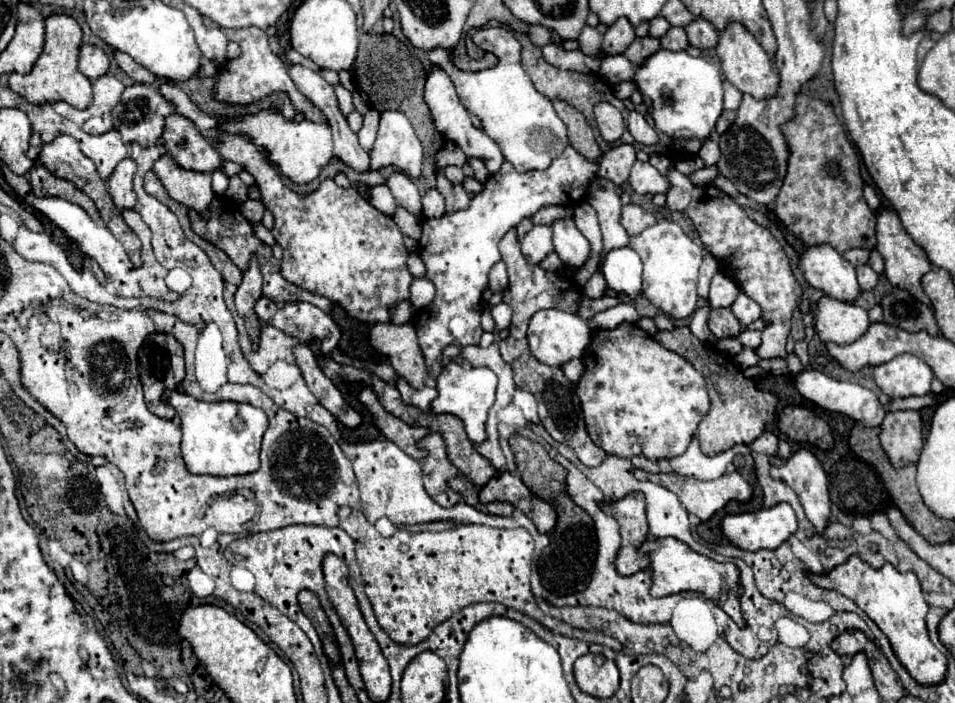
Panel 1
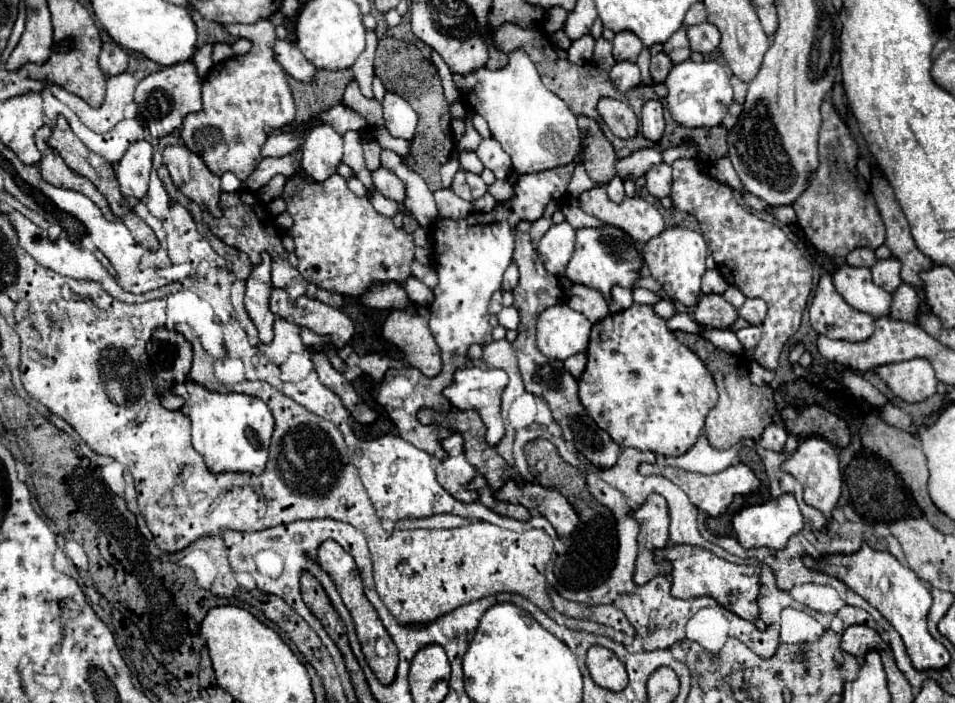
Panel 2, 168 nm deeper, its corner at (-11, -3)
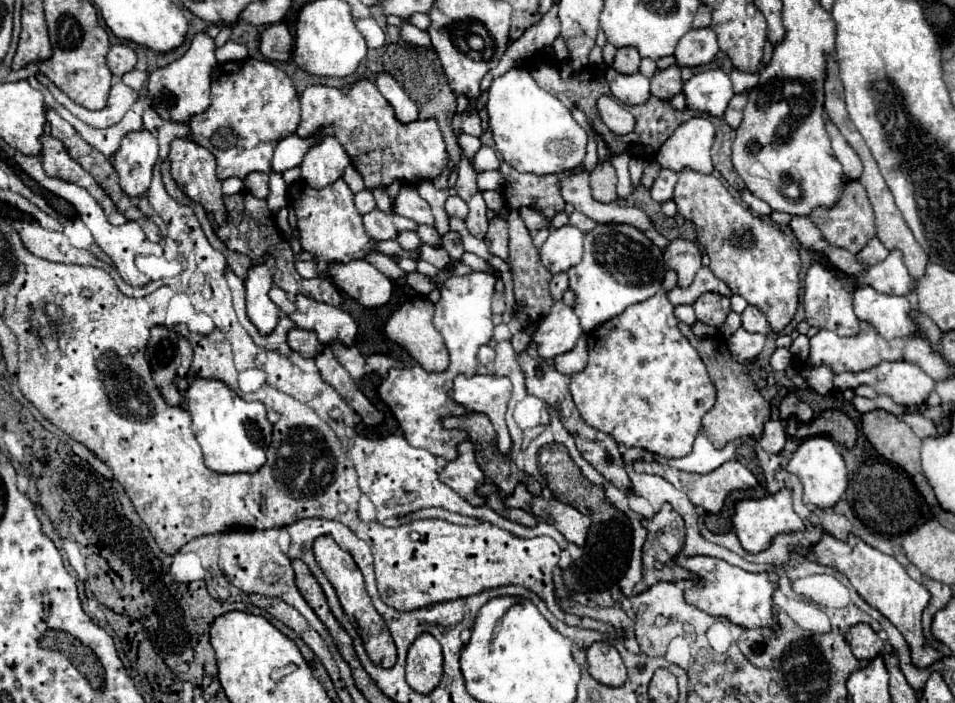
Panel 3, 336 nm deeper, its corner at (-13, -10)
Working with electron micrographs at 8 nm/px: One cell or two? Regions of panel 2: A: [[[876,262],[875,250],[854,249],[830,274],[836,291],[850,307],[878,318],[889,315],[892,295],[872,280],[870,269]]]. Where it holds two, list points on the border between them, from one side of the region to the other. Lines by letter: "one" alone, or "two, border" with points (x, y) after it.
A: two, border (844, 260), (847, 264), (865, 266), (869, 269)

